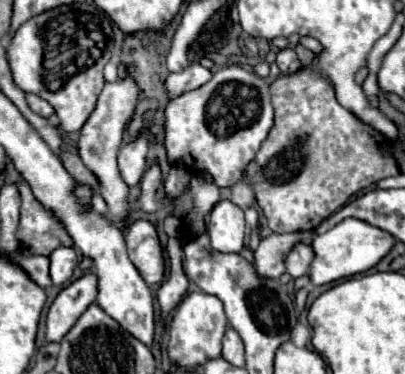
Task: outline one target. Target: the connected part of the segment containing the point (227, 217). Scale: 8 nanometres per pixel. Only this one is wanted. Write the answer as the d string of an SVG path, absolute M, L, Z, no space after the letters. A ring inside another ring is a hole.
M220 200L206 226L212 248L218 252L240 252L244 248L244 212L230 200Z

